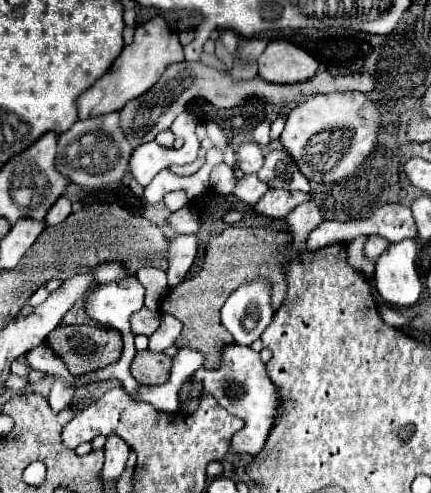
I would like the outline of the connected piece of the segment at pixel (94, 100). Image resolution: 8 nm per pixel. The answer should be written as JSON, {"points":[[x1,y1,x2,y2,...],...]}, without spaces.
{"points":[[154,16,152,20,148,20,136,28,132,44,124,46,122,54,116,58,112,68,90,90,86,90,78,98,80,118,86,120,92,116,102,116,106,112,122,110,130,100,148,92,160,80,160,76,164,74,164,70,170,64,178,64,182,60,184,60,184,52,182,52,182,44,180,44,178,36,168,28,168,24,164,22,162,16]]}

